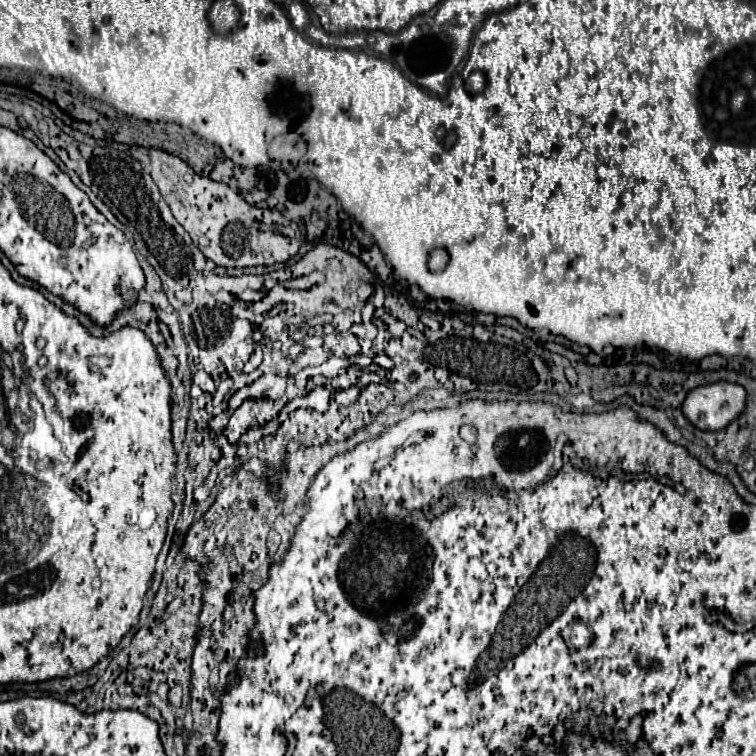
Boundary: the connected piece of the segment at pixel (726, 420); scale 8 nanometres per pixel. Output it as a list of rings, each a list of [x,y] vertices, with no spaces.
[[[718,381],[696,387],[684,401],[684,415],[704,431],[720,431],[736,421],[746,407],[746,389],[736,383]]]

